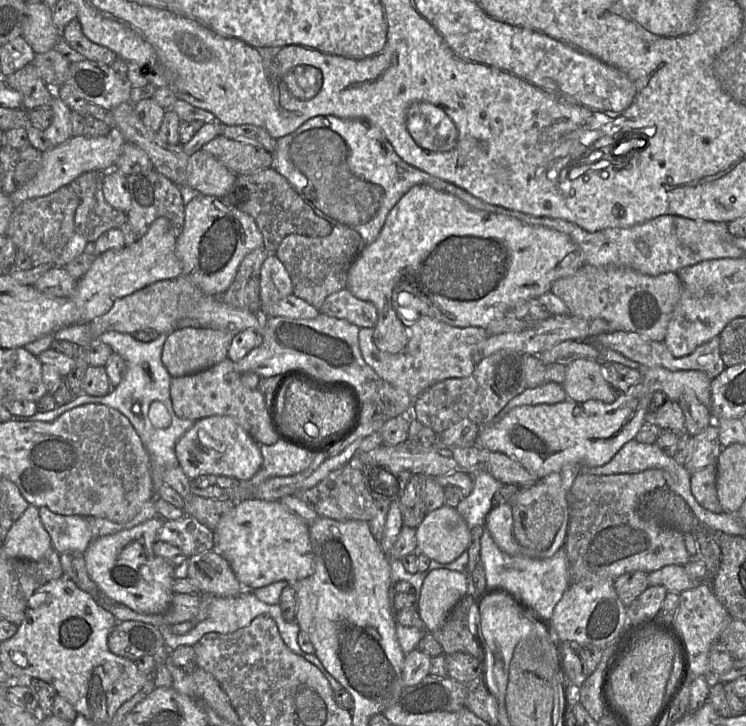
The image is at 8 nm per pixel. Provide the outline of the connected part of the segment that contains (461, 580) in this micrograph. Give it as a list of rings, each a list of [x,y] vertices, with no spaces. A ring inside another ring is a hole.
[[[445,568],[435,569],[427,574],[418,602],[418,613],[425,633],[438,630],[455,604],[469,594],[466,576],[466,573]]]

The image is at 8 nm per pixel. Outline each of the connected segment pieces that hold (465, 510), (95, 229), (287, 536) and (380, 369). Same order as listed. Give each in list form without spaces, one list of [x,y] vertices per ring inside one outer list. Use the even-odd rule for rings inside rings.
[[[486,472],[472,473],[474,487],[469,496],[463,497],[456,509],[465,519],[470,530],[486,523],[484,518],[493,508],[493,498],[503,485]]]
[[[89,171],[69,186],[79,198],[75,211],[75,232],[87,242],[94,242],[106,231],[120,228],[127,220],[127,214],[110,206],[104,199],[103,180],[106,171]]]
[[[240,501],[221,516],[212,534],[214,550],[225,558],[244,587],[254,590],[281,580],[294,583],[314,573],[309,523],[286,509],[280,501]]]
[[[411,297],[401,301],[403,308],[398,308],[397,317],[407,328],[408,343],[399,353],[382,352],[374,343],[373,328],[360,328],[359,347],[366,364],[383,380],[414,399],[440,381],[471,375],[477,366],[473,359],[474,347],[490,336],[486,329],[451,326],[432,317],[425,301],[413,301]]]

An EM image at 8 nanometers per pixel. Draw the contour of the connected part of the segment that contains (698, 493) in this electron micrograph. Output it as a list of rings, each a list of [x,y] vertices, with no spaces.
[[[716,462],[693,472],[691,491],[702,507],[714,513],[722,513],[724,511],[717,497],[716,477]]]

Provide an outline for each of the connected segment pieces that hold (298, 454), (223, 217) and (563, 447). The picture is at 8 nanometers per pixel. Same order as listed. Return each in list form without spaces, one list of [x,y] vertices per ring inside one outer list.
[[[280,439],[273,445],[260,444],[260,451],[263,457],[262,466],[248,480],[255,486],[273,477],[286,477],[300,473],[311,465],[315,456]]]
[[[200,194],[184,206],[184,226],[177,237],[175,254],[182,266],[181,275],[193,282],[204,294],[219,297],[232,284],[243,258],[264,245],[263,236],[254,219],[235,207],[226,205],[222,198]]]
[[[655,367],[644,369],[641,381],[627,392],[618,394],[613,403],[567,400],[557,404],[518,406],[503,417],[480,425],[473,447],[499,452],[520,462],[531,475],[540,479],[560,472],[569,464],[597,467],[608,463],[629,441],[635,439],[651,407],[665,400],[697,399],[711,406],[711,381],[698,370],[670,371]]]

